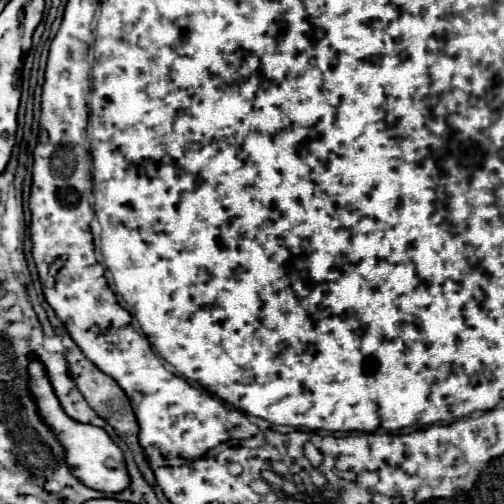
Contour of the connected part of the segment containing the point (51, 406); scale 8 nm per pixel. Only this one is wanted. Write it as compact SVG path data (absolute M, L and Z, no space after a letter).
M33 359L29 365L29 389L37 401L39 413L43 417L43 421L57 433L61 445L65 447L65 455L67 455L67 463L71 467L71 473L83 481L87 487L103 491L103 493L121 493L129 487L131 479L127 473L127 465L125 465L125 457L123 451L113 443L113 439L107 435L105 429L95 427L95 425L83 425L73 421L59 405L51 383L47 379L45 367L41 365L41 361Z

